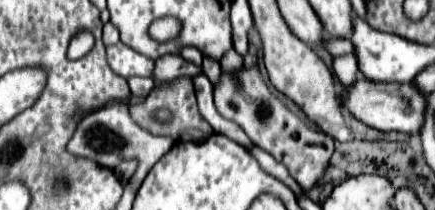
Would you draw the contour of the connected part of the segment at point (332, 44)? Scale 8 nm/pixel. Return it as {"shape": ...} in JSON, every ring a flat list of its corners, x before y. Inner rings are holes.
{"shape":[[325,39,325,45,323,45,331,55,349,55,349,53,355,53,353,51,353,43,351,43,351,39]]}

